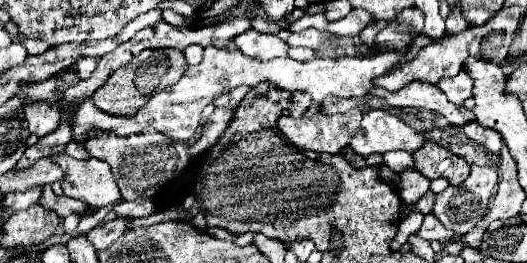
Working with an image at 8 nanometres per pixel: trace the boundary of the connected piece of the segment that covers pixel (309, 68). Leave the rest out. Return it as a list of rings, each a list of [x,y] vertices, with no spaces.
[[[206,47],[204,59],[196,67],[188,67],[184,71],[184,77],[168,91],[156,93],[140,113],[136,113],[132,119],[128,117],[112,117],[108,113],[102,113],[94,107],[92,99],[86,99],[80,103],[76,111],[76,125],[74,125],[74,139],[78,143],[84,141],[84,133],[88,129],[100,127],[100,129],[112,129],[116,135],[130,135],[138,133],[146,127],[154,127],[156,131],[164,133],[166,137],[174,141],[190,141],[194,139],[198,127],[202,125],[202,111],[206,105],[212,103],[218,95],[224,91],[236,87],[236,85],[248,85],[256,87],[260,81],[270,81],[280,85],[286,91],[306,91],[310,93],[312,101],[320,103],[328,95],[340,95],[340,97],[362,97],[368,89],[372,89],[374,81],[374,55],[372,57],[312,57],[310,61],[296,61],[290,57],[280,57],[272,61],[256,61],[252,57],[244,57],[238,49],[218,49],[218,47]]]

